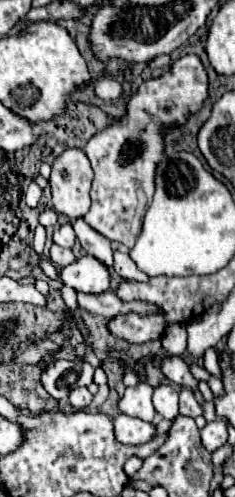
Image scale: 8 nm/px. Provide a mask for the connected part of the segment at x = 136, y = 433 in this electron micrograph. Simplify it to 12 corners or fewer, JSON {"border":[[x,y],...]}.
{"border":[[118,413],[114,437],[142,445],[154,437],[154,425]]}

